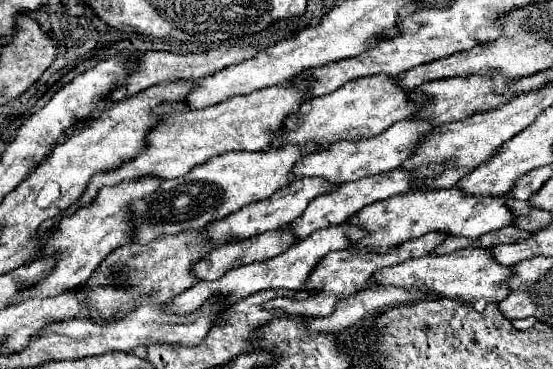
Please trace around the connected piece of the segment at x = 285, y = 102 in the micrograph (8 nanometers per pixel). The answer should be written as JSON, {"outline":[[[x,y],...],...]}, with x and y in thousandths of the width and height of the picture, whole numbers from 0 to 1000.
{"outline":[[[523,222],[519,233],[476,238],[447,260],[421,260],[367,298],[338,298],[327,309],[309,309],[269,352],[262,412],[248,417],[241,434],[219,444],[201,466],[172,472],[161,488],[154,526],[143,537],[139,564],[168,553],[186,504],[208,504],[219,493],[251,488],[266,477],[288,488],[309,488],[335,477],[349,450],[360,450],[363,439],[374,439],[378,428],[418,407],[468,412],[483,401],[490,379],[501,374],[501,363],[508,363],[508,331],[515,325],[515,314],[533,309],[541,298],[541,282],[552,276],[555,266],[559,266],[559,238],[548,222]]]}

